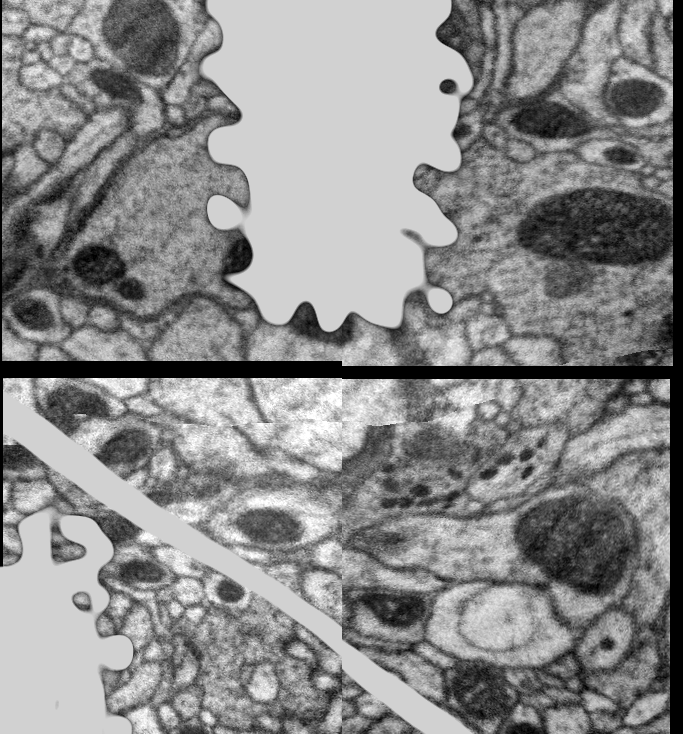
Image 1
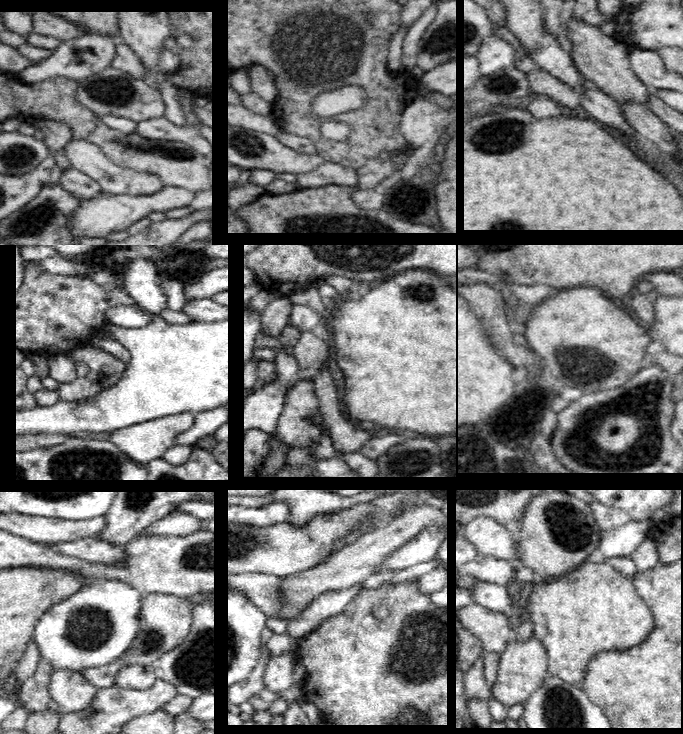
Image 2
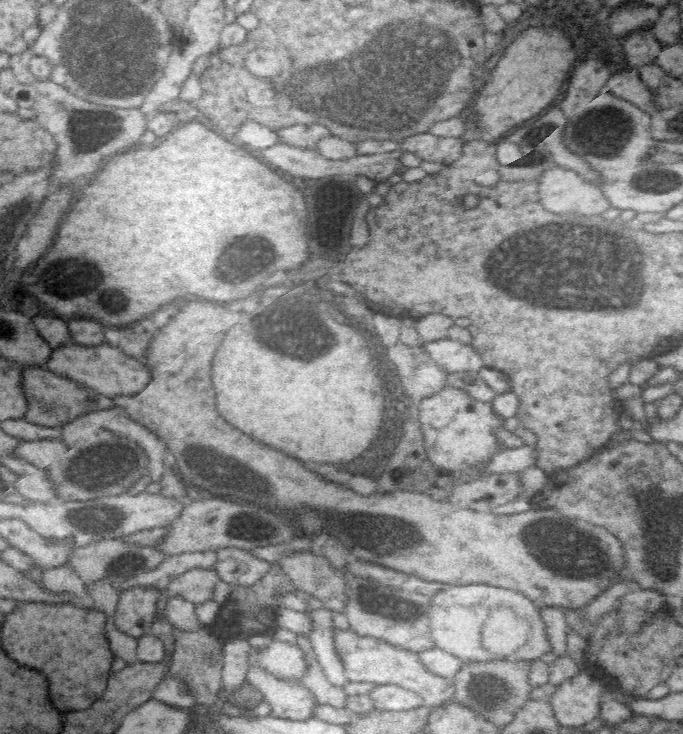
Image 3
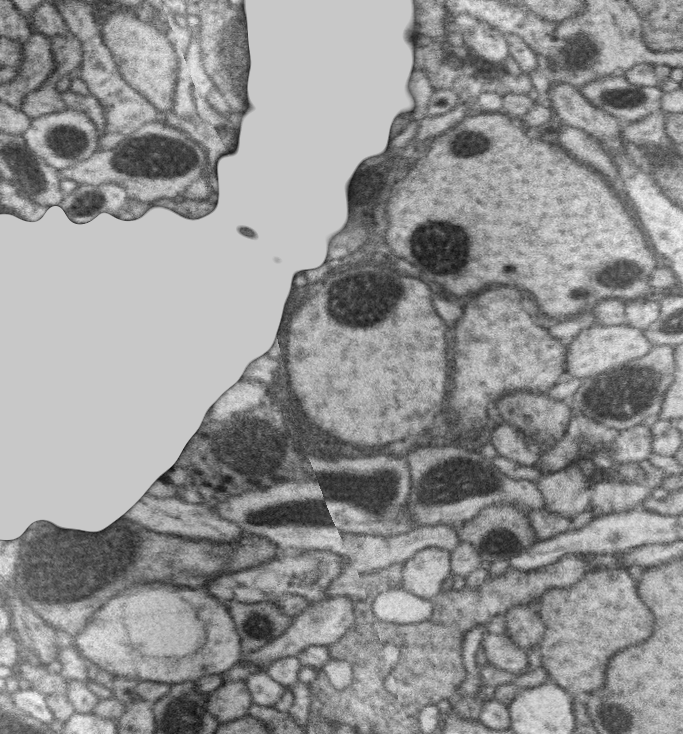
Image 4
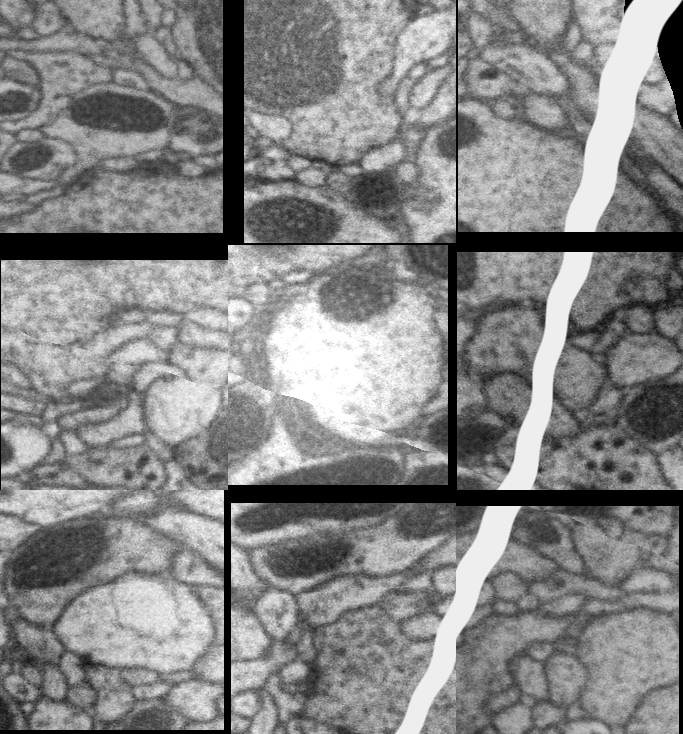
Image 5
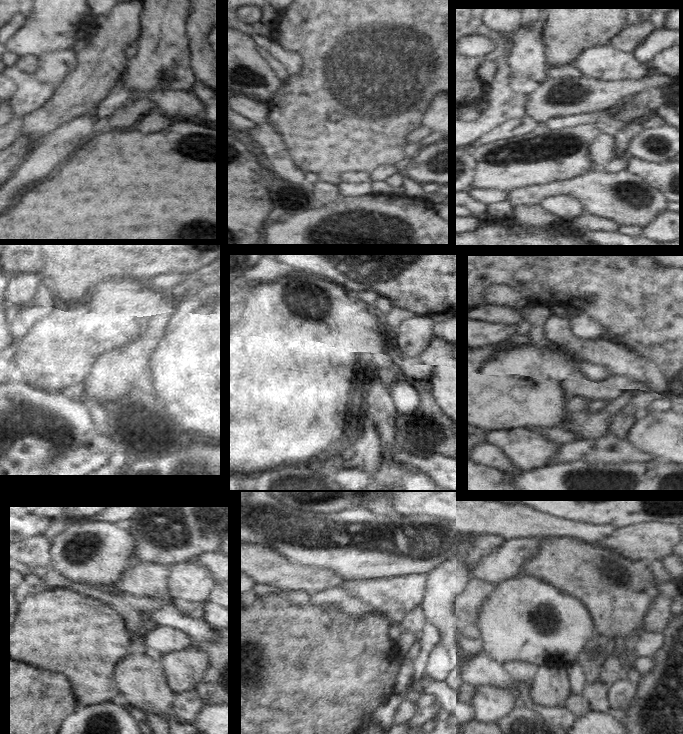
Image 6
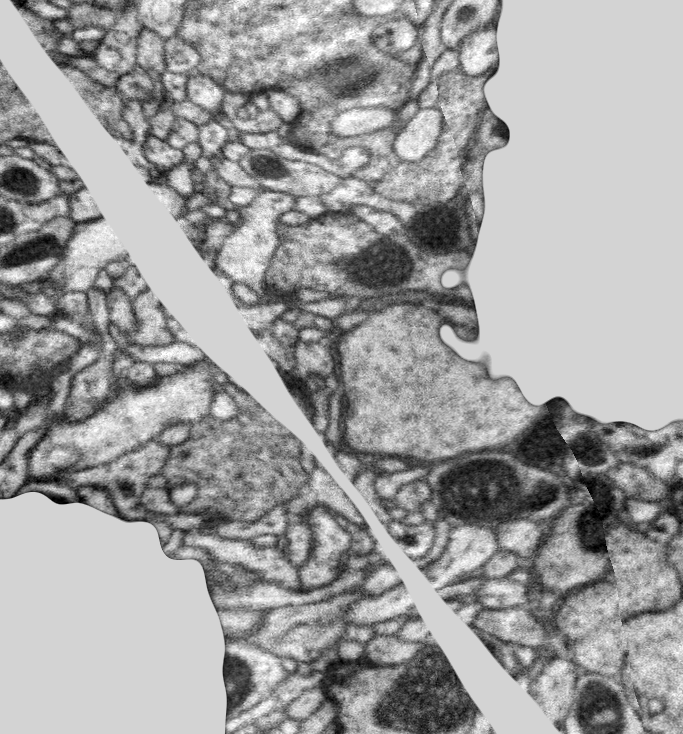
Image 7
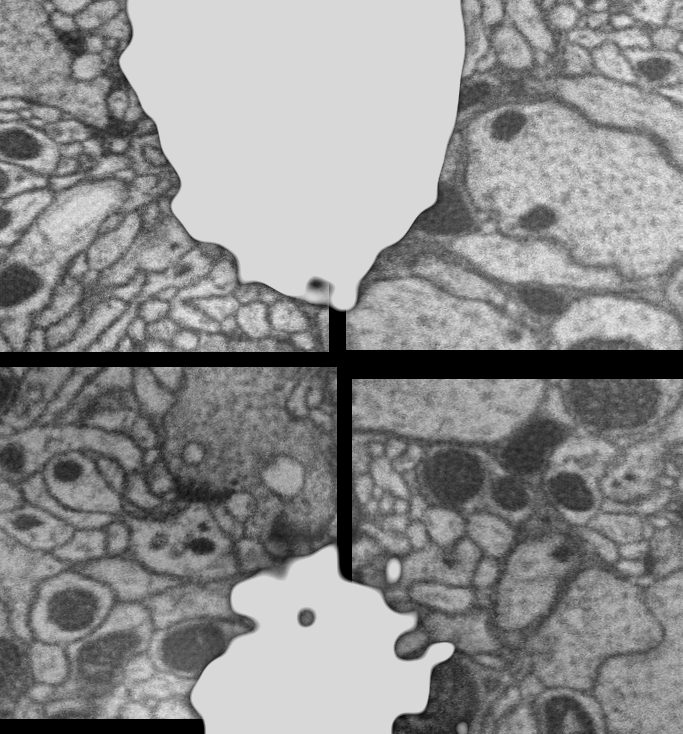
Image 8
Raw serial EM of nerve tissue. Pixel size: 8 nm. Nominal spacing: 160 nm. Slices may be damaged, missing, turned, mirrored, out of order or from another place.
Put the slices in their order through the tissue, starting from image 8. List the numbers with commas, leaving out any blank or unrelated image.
8, 7, 2, 6, 5, 4, 1, 3

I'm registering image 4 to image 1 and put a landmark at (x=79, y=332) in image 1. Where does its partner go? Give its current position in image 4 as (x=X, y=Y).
(x=620, y=339)

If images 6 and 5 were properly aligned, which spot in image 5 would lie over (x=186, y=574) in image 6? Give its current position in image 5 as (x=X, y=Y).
(x=517, y=571)

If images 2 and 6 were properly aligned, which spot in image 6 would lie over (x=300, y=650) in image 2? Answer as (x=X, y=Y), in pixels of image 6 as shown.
(x=389, y=651)

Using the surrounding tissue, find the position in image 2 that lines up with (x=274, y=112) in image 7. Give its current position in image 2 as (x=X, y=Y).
(x=264, y=85)

